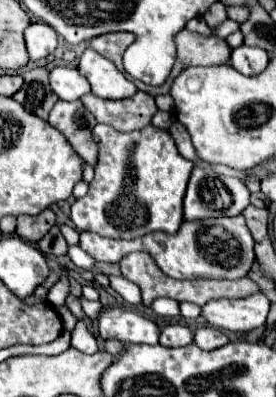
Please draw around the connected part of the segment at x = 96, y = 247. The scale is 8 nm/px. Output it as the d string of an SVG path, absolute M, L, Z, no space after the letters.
M242 215L236 217L216 217L202 221L184 221L176 235L168 233L148 233L130 241L116 241L100 237L98 233L82 231L80 247L96 261L118 263L124 255L134 251L150 253L156 265L174 279L240 279L254 263L254 239Z

